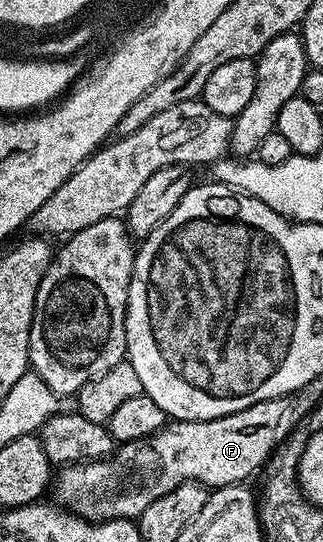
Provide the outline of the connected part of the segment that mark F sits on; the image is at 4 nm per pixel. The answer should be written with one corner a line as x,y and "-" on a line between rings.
285,398
269,399
219,419
205,419
204,421
184,419
167,422
166,426
161,427
154,435
121,444
116,453
105,459
92,459
84,463
63,466
59,470
62,472
59,475
57,472
52,479
52,495
53,491
55,495
53,498
61,501
67,510
73,511
81,519
87,519
89,523
107,523
113,519
134,521
144,513
144,509
148,509
148,505
152,505
152,501
164,497
164,493
172,493
172,489
176,489
181,483
187,481
201,483
207,489
242,483
258,466
259,470
274,454
274,448
283,430
282,422
286,419
286,403

